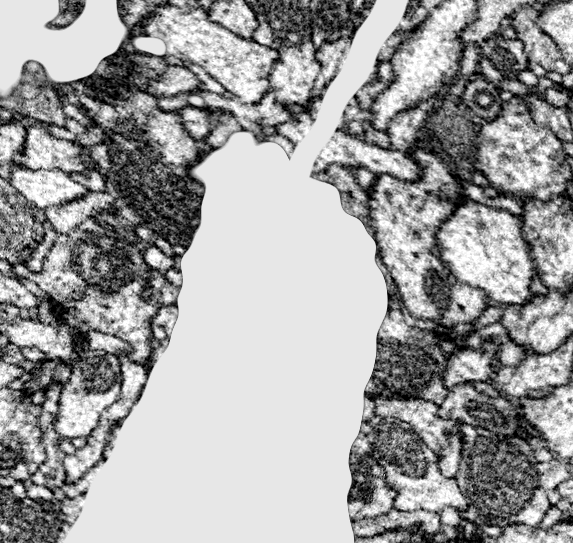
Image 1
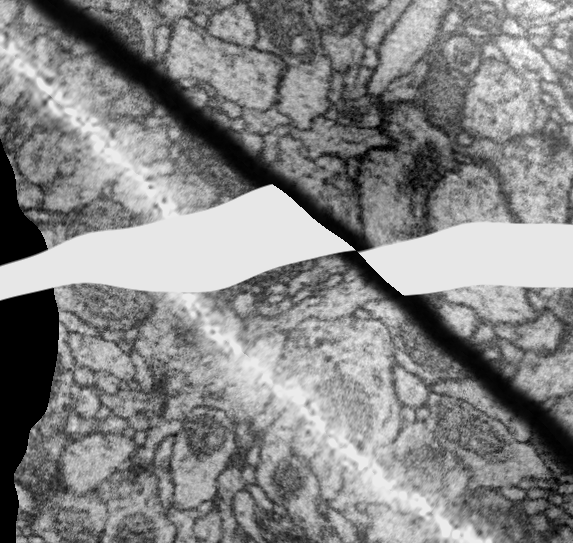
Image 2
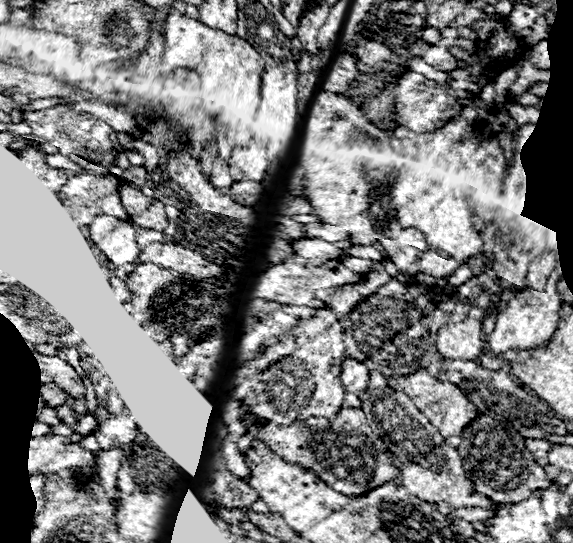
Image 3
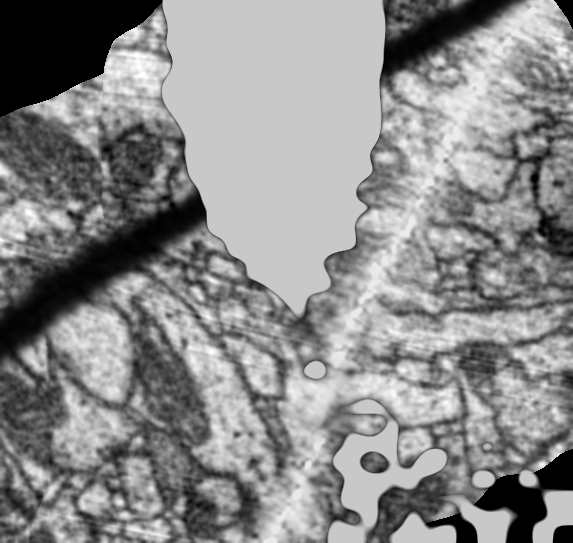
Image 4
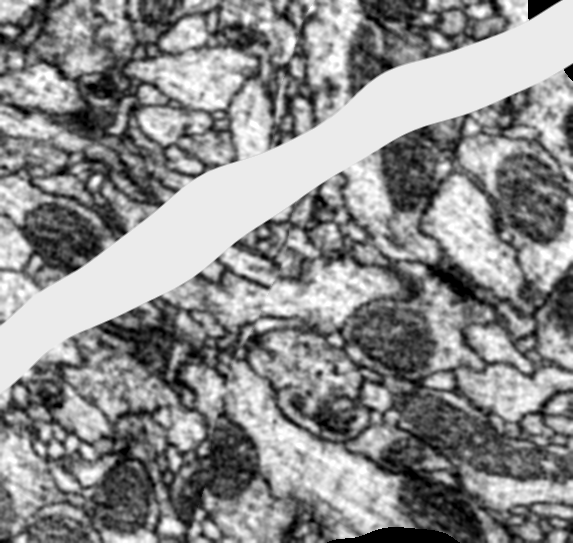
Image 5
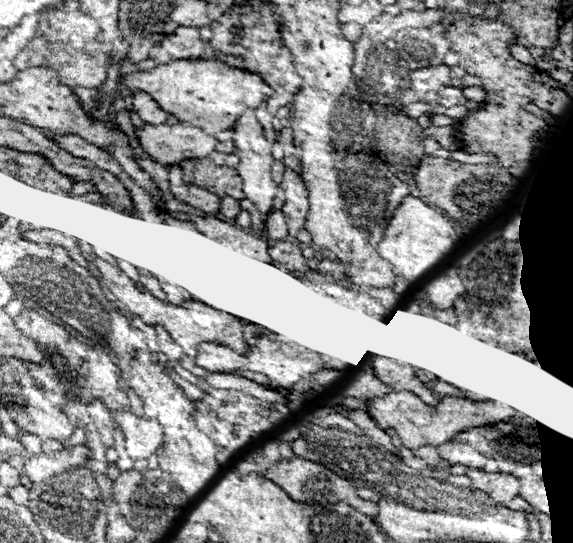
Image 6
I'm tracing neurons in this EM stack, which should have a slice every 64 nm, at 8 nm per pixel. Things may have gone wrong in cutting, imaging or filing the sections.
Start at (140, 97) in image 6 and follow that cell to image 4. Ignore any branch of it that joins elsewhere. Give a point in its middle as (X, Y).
(414, 370)

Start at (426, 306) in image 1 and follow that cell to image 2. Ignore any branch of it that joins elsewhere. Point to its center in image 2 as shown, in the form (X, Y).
(394, 184)

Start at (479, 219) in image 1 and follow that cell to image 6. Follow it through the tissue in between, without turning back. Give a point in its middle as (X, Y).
(421, 245)

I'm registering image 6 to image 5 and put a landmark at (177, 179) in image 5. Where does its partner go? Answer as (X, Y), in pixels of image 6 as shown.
(184, 210)

